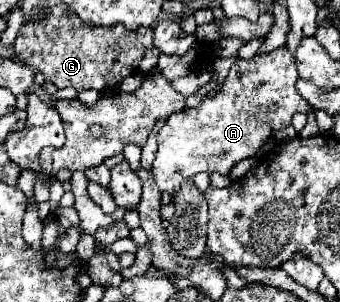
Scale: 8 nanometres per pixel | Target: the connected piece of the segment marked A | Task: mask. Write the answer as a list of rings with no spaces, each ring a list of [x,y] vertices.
[[[285,46],[251,61],[237,59],[215,97],[169,115],[157,135],[159,149],[151,169],[159,191],[175,197],[179,185],[199,171],[229,175],[235,163],[253,157],[271,135],[289,127],[295,113],[309,113],[311,105],[295,89],[295,78],[295,59]]]

